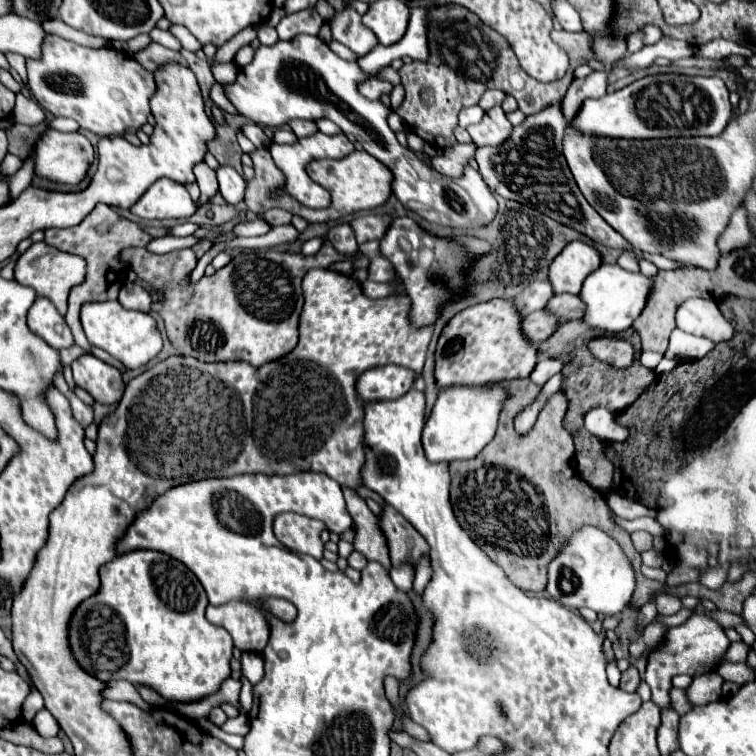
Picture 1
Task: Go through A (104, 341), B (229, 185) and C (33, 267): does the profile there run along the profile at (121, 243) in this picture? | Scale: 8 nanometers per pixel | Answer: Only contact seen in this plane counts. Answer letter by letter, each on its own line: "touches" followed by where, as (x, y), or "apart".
A: touches (80, 318)
B: apart
C: touches (85, 269)

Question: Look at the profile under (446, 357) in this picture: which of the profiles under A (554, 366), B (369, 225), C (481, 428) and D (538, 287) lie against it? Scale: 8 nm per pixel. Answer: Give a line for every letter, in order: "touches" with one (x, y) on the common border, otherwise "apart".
A: touches (533, 367)
B: apart
C: touches (469, 385)
D: touches (515, 308)

